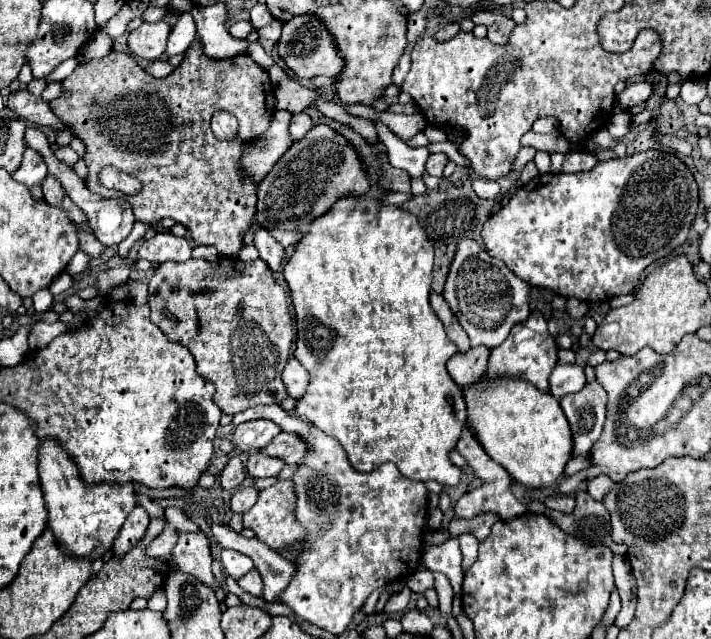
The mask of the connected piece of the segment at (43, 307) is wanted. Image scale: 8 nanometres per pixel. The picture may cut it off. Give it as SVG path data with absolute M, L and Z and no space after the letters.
M40 289L32 299L34 299L34 311L36 311L38 315L46 313L46 311L52 307L52 295L50 295L48 289Z

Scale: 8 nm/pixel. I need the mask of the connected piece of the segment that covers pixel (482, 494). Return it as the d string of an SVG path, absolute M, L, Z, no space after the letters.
M464 429L462 431L462 437L456 445L456 451L468 461L468 469L472 469L472 473L476 475L476 479L482 481L482 485L478 489L472 489L468 491L466 495L462 495L456 503L456 517L458 519L474 519L476 515L480 513L496 513L500 515L504 521L510 521L518 515L524 515L526 513L526 505L518 503L514 493L512 493L512 477L506 473L506 469L498 463L494 463L488 453L484 451L484 447L480 445L480 441L476 439L476 435L472 433L472 429Z

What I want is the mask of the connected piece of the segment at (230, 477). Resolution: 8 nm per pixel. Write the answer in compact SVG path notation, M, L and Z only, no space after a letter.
M232 457L220 475L220 485L224 489L232 489L232 487L238 487L244 481L244 477L246 473L244 473L242 461L238 457Z

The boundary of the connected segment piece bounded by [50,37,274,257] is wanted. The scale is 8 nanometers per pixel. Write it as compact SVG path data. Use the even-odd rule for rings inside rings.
M200 37L194 39L190 49L184 53L184 61L164 79L154 79L138 67L128 53L116 53L102 59L80 63L76 71L64 81L66 95L50 103L54 115L62 119L86 145L84 163L88 167L86 187L100 197L122 197L130 203L136 221L156 223L162 217L170 217L182 223L196 245L214 245L220 255L236 257L242 249L242 235L250 229L256 213L256 187L250 179L238 177L238 159L242 143L258 137L266 131L274 113L274 87L268 73L254 63L248 53L240 53L226 59L206 57ZM216 109L232 111L238 119L238 137L234 141L220 141L210 131L210 117ZM104 165L114 165L120 171L136 177L142 183L140 193L124 195L98 185L98 173Z

